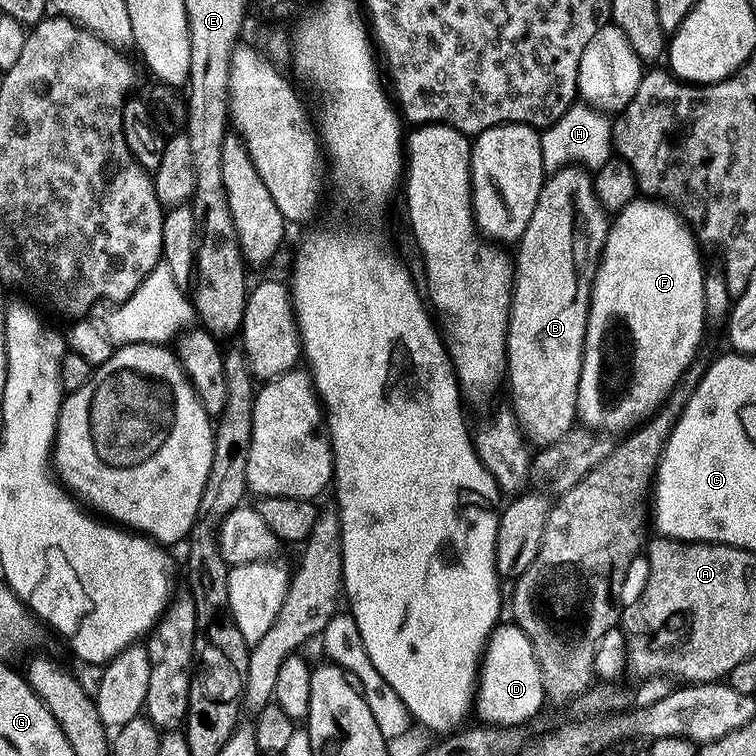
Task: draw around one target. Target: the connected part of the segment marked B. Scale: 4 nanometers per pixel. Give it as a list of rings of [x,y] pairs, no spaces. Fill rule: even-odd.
[[[569,166],[559,168],[545,179],[538,206],[534,206],[534,214],[530,214],[526,230],[515,241],[512,307],[508,310],[506,338],[506,388],[508,384],[508,396],[512,399],[510,410],[533,445],[558,442],[558,438],[562,438],[562,434],[569,432],[577,423],[578,378],[582,368],[584,327],[588,321],[590,295],[583,268],[588,252],[596,258],[604,249],[609,223],[609,213],[599,202],[593,177],[583,167]]]

